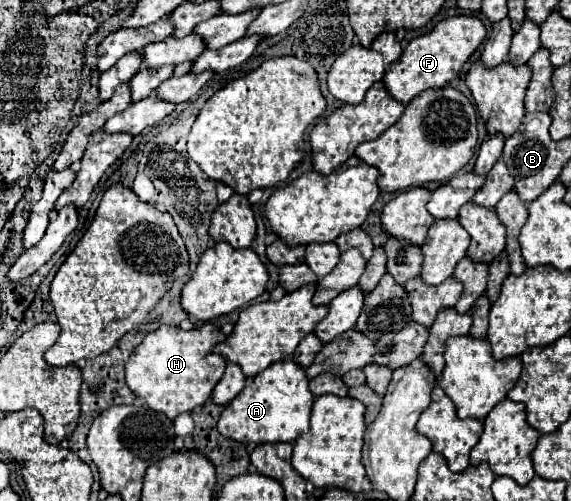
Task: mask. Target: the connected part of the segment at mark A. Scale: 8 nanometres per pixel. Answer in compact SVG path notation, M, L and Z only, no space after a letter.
M291 359L273 363L259 375L255 375L245 389L223 409L217 429L223 437L239 441L239 443L293 443L301 433L309 427L313 395L309 391L309 381L305 377L305 369L293 363Z

